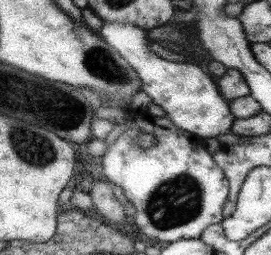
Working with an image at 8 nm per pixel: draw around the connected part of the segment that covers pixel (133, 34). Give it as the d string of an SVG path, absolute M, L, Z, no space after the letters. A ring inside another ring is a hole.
M101 20L101 28L98 35L111 48L117 50L117 54L137 72L141 80L141 92L145 92L151 98L153 104L157 104L165 117L173 126L196 135L197 137L216 138L221 134L229 133L234 122L233 114L227 107L227 102L220 95L216 79L208 72L192 63L172 62L154 54L149 50L147 31L133 24L109 24Z

